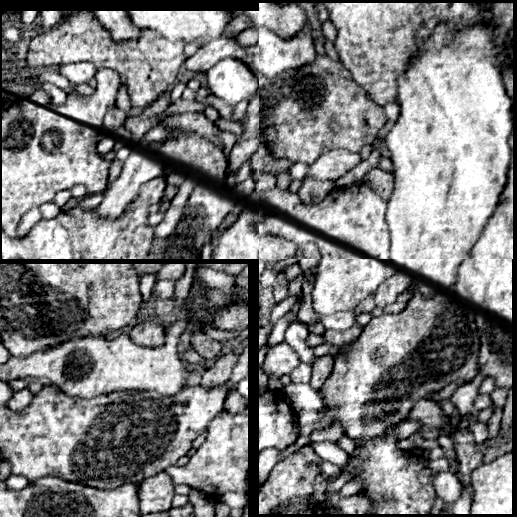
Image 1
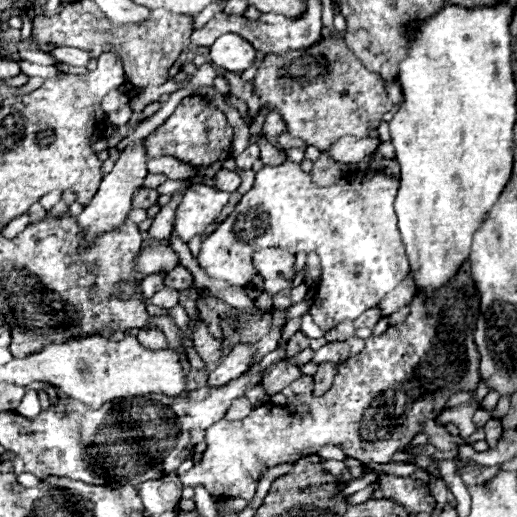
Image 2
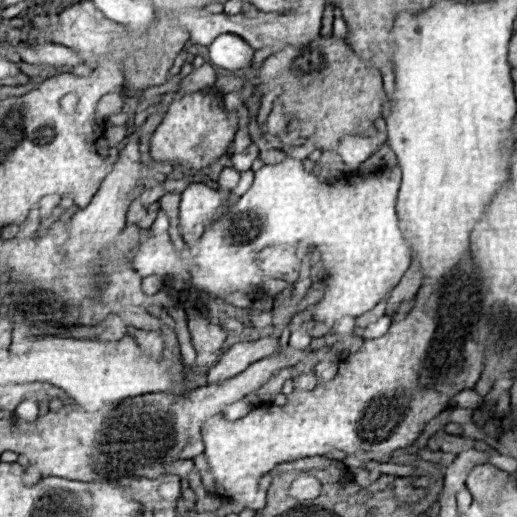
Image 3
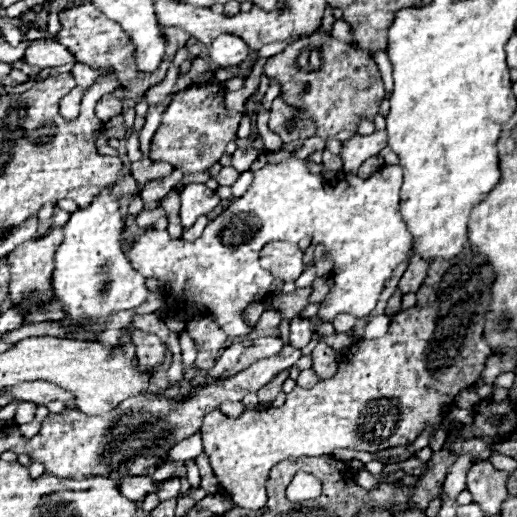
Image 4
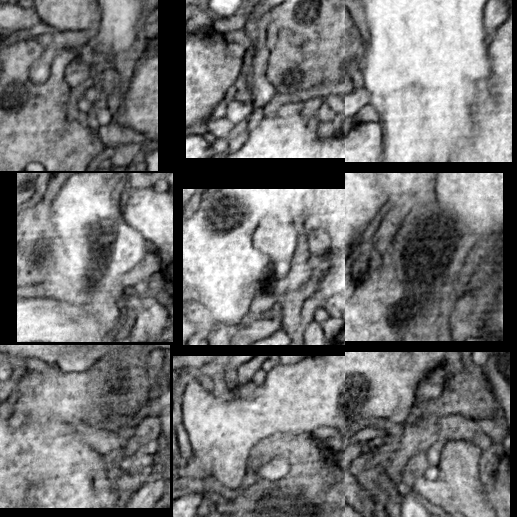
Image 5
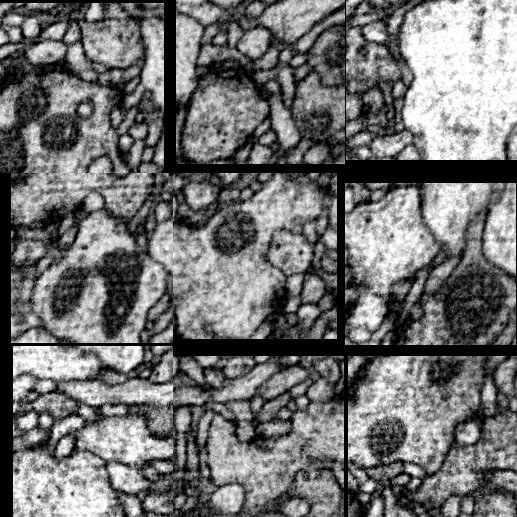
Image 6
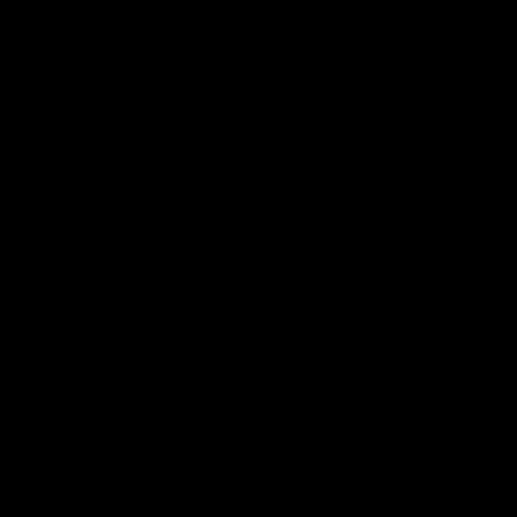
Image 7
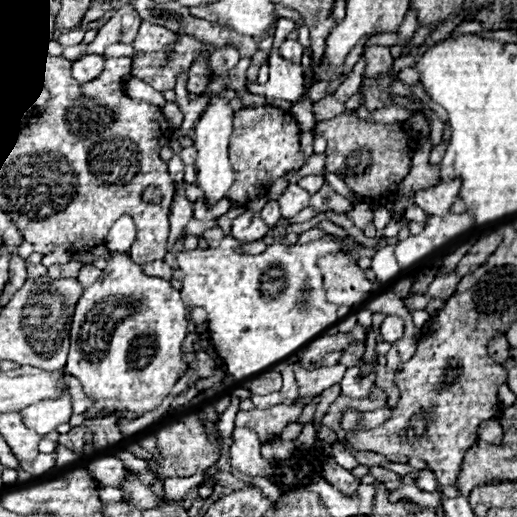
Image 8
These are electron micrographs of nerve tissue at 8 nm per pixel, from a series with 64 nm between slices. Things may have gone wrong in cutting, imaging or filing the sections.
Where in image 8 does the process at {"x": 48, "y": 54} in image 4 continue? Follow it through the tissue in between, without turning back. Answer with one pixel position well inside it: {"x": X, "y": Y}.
{"x": 85, "y": 69}

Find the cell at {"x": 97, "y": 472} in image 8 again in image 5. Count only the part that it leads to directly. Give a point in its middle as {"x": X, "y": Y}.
{"x": 104, "y": 441}

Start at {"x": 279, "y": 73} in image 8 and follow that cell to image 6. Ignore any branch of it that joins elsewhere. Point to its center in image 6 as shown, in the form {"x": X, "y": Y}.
{"x": 255, "y": 41}

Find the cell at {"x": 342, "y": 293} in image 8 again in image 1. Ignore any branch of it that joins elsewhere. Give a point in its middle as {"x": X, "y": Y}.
{"x": 274, "y": 253}

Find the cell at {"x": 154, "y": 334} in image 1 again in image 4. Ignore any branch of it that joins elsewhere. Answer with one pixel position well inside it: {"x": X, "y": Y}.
{"x": 150, "y": 349}

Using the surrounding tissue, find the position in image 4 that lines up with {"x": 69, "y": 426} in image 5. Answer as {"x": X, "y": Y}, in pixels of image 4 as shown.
{"x": 92, "y": 470}

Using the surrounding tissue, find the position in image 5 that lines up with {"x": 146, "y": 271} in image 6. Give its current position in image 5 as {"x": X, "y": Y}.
{"x": 121, "y": 236}

